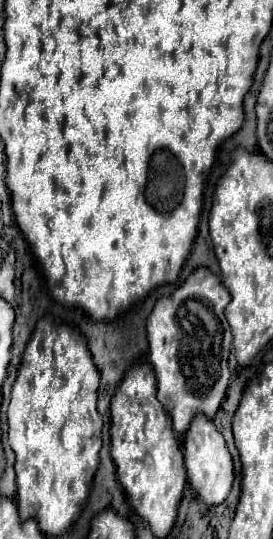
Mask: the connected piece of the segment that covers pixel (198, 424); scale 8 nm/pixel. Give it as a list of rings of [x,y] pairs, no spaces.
[[[197,414],[193,418],[191,428],[185,434],[183,452],[185,452],[187,480],[193,486],[193,490],[209,506],[221,504],[229,496],[229,492],[231,492],[231,484],[233,484],[233,458],[229,454],[229,448],[227,448],[225,440],[223,440],[221,432],[215,428],[215,424],[207,416]]]

